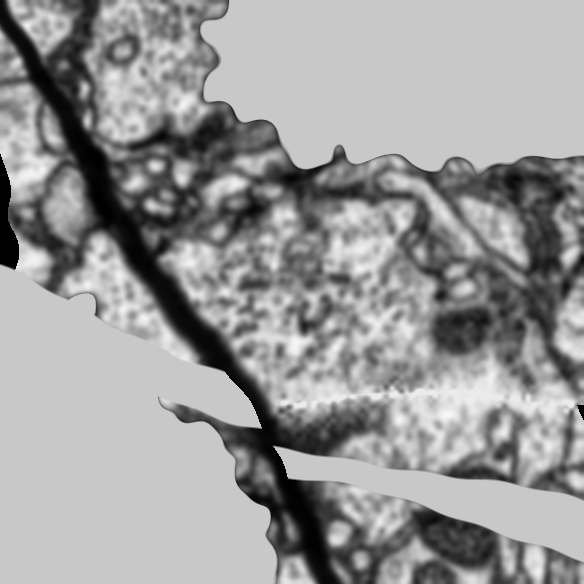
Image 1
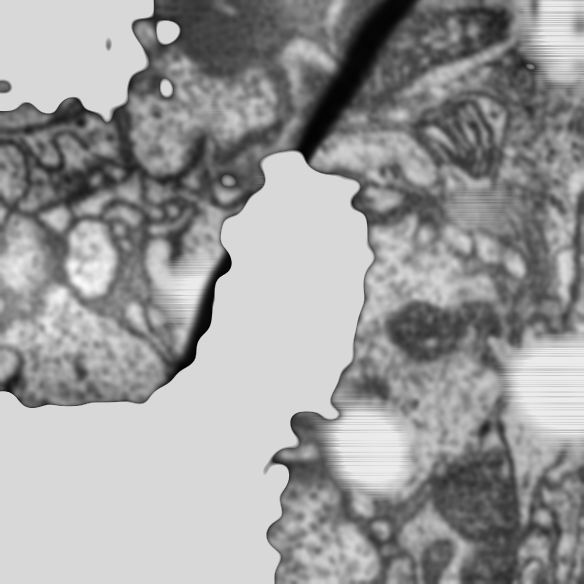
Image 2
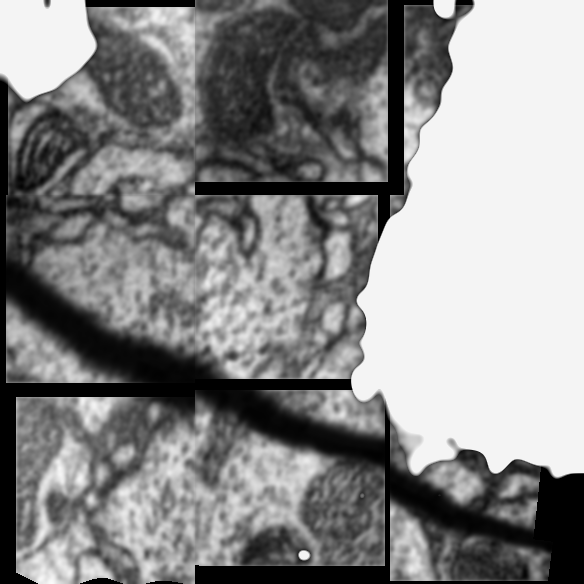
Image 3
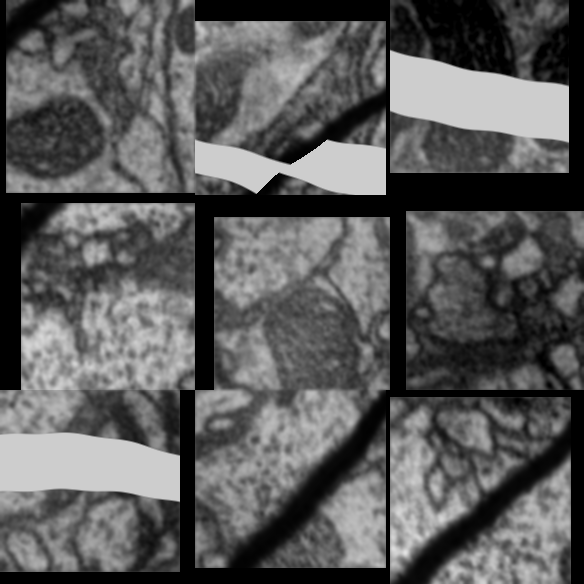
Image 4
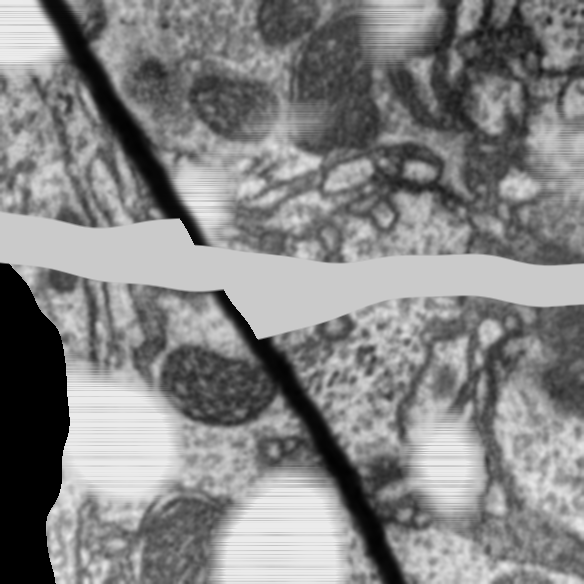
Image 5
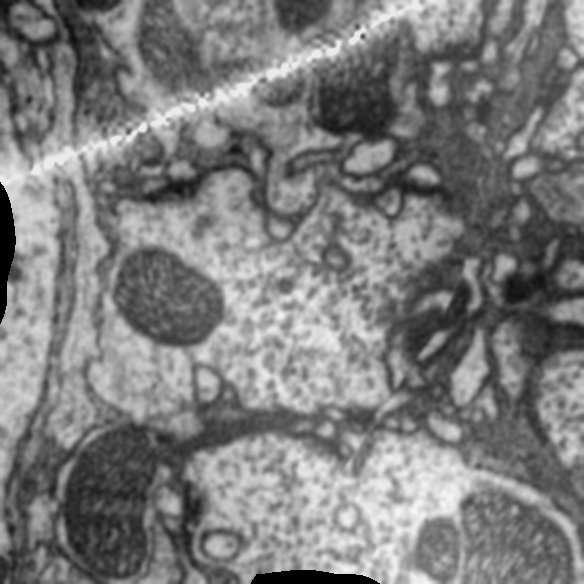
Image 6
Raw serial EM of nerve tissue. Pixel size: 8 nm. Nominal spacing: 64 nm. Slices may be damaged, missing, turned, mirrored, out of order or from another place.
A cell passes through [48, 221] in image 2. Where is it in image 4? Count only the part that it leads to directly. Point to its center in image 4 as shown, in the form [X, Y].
[489, 262]

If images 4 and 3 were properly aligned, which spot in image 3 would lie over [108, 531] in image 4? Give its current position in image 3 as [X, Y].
[410, 134]

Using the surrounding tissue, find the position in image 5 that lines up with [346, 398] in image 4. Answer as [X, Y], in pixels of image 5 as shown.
[499, 409]

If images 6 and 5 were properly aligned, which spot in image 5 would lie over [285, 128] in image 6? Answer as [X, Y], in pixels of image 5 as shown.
[267, 158]

